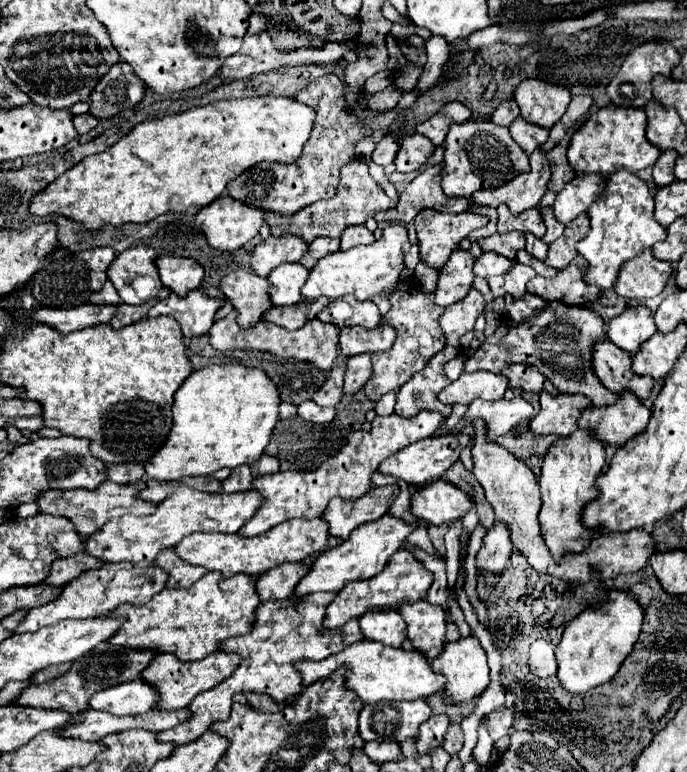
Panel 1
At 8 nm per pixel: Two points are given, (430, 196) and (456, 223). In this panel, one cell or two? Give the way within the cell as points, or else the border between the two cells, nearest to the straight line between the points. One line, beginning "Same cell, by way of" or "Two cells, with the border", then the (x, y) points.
Two cells, with the border (413, 223), (418, 212), (425, 211), (425, 209), (434, 209), (435, 211), (445, 213), (460, 213), (469, 209)

